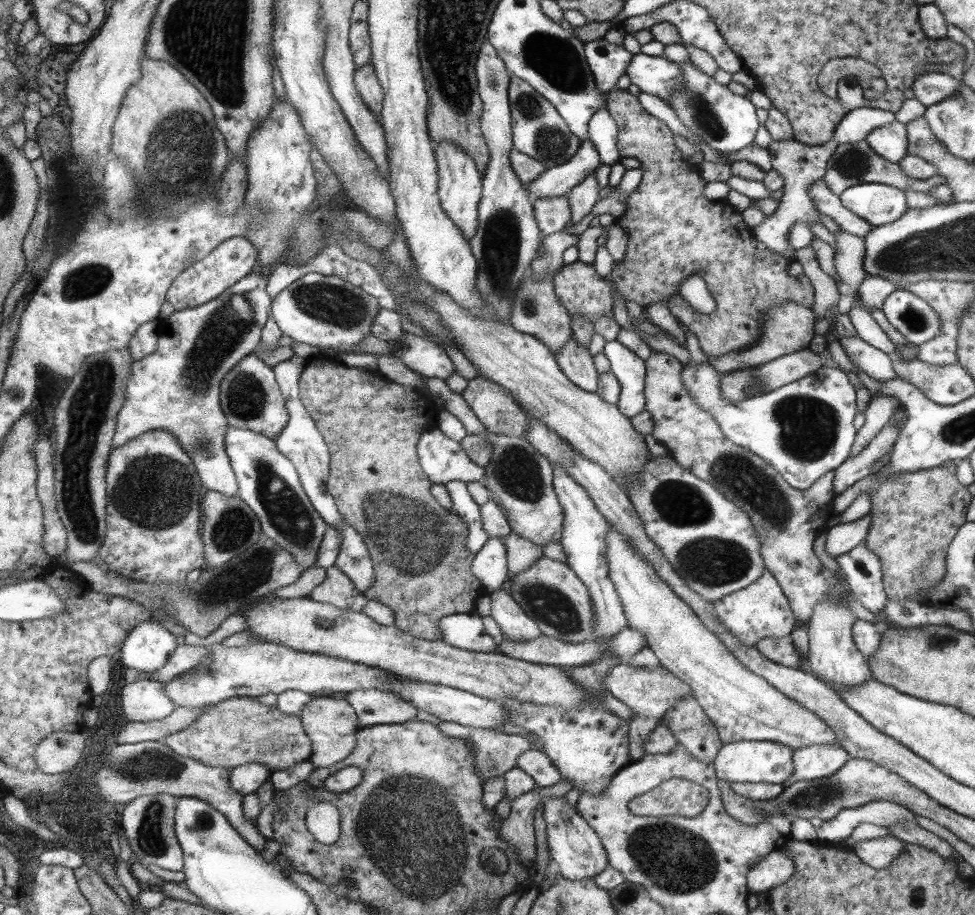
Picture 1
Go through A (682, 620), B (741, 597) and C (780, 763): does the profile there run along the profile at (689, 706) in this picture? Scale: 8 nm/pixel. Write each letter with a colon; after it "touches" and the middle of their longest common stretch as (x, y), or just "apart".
A: touches (701, 708)
B: apart
C: touches (716, 753)

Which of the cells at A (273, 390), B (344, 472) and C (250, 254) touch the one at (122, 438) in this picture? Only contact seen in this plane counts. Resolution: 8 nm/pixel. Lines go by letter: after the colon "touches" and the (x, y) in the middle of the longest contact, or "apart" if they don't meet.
A: touches (220, 384)
B: apart
C: touches (216, 297)

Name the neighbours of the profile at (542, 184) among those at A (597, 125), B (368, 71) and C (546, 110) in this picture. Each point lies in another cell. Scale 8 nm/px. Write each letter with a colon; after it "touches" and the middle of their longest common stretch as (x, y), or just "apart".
A: touches (595, 148)
B: apart
C: touches (567, 160)

